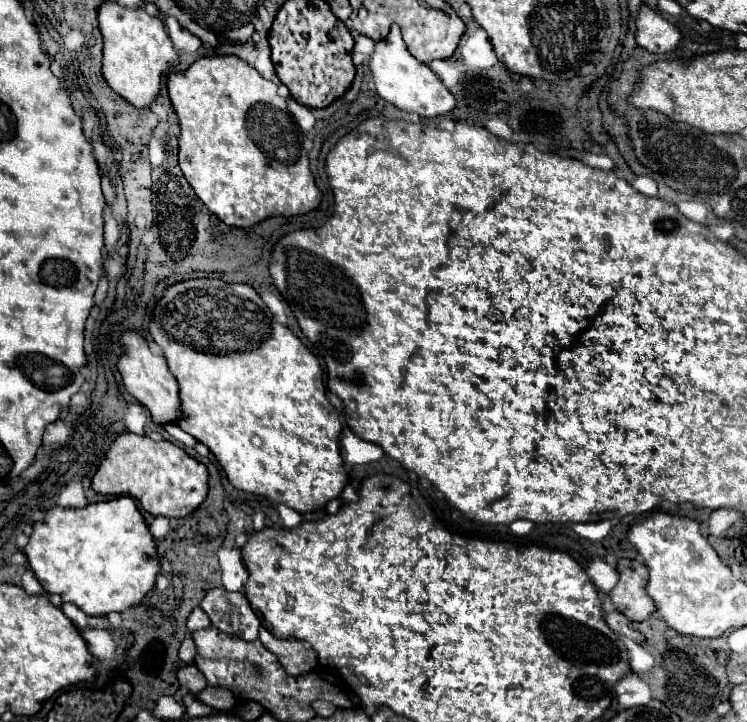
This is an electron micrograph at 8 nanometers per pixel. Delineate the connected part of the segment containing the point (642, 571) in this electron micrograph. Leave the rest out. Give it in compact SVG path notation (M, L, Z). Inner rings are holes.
M620 559L618 573L620 581L610 591L610 597L620 607L620 613L636 623L650 619L656 613L656 607L646 591L648 567L634 559Z

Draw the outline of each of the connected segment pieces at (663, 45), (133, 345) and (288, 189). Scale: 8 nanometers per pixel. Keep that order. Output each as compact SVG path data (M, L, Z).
M642 5L638 15L638 33L636 41L642 49L650 53L668 53L680 47L680 31L676 25L666 21L660 13L652 11L648 5Z
M126 331L122 335L122 347L124 347L124 357L120 357L118 361L118 371L124 379L126 391L134 395L150 411L152 421L156 425L178 423L184 417L182 407L180 407L180 389L178 389L178 381L168 371L166 359L154 355L148 347L148 341L134 331Z
M202 57L188 71L168 77L168 95L180 117L180 169L200 201L230 227L250 229L270 217L306 215L320 207L320 191L310 173L302 133L286 109L278 87L264 79L246 61L226 57Z

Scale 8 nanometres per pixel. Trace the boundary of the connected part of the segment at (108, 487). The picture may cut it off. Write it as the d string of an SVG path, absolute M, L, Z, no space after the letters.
M124 433L124 435L116 437L110 451L106 453L106 459L100 463L98 473L92 479L92 489L100 495L114 495L114 497L128 495L128 497L136 499L152 515L186 517L192 511L196 511L208 495L208 471L202 463L198 463L194 457L190 457L182 447L178 447L170 441L158 443L158 441L152 441L150 437Z

